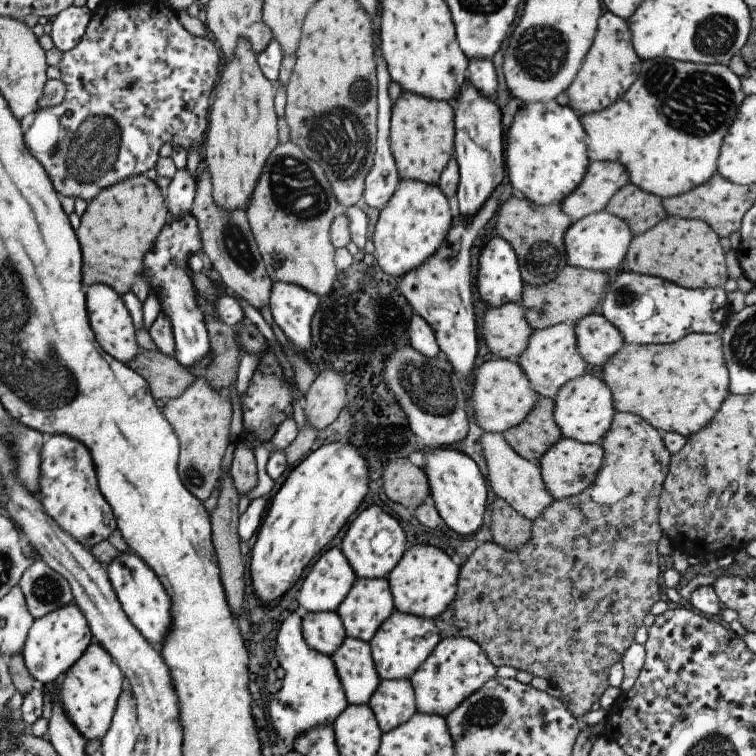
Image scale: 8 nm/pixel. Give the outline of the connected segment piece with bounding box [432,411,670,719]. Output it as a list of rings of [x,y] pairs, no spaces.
[[[620,413],[613,415],[608,431],[599,442],[603,451],[602,465],[596,472],[593,482],[579,494],[552,500],[539,516],[531,521],[530,537],[516,549],[506,549],[499,544],[490,542],[477,542],[476,548],[467,556],[465,564],[458,569],[458,579],[453,600],[432,621],[438,630],[440,638],[467,637],[474,640],[486,654],[493,666],[511,666],[516,670],[525,670],[533,677],[544,678],[550,686],[559,689],[560,700],[565,708],[577,719],[589,711],[591,704],[597,702],[603,691],[608,687],[607,674],[609,667],[623,656],[625,649],[633,643],[633,634],[641,626],[643,618],[649,613],[649,608],[655,604],[659,596],[659,564],[657,560],[657,541],[663,535],[658,523],[658,500],[665,475],[668,471],[670,454],[664,447],[660,431],[645,422],[640,416],[633,413]]]

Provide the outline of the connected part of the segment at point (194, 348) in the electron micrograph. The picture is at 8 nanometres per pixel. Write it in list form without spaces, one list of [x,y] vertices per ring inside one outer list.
[[[190,212],[178,217],[168,216],[151,248],[143,253],[141,274],[147,278],[148,292],[158,298],[160,312],[168,318],[174,338],[173,358],[187,370],[210,350],[203,310],[197,306],[196,295],[199,294],[192,285],[193,272],[187,267],[187,259],[193,254],[202,256],[200,232],[195,217]]]

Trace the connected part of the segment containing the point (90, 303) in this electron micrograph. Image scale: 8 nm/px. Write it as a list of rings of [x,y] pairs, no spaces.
[[[95,283],[93,286],[87,286],[84,290],[84,301],[88,312],[88,321],[91,330],[94,332],[95,340],[99,346],[109,355],[125,363],[135,356],[139,350],[135,341],[135,329],[133,322],[125,305],[119,296],[110,286],[103,283]]]

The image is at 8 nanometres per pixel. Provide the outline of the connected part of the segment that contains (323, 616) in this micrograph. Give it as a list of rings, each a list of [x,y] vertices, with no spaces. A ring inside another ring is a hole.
[[[335,611],[306,612],[300,618],[300,629],[309,648],[329,656],[346,637]]]

